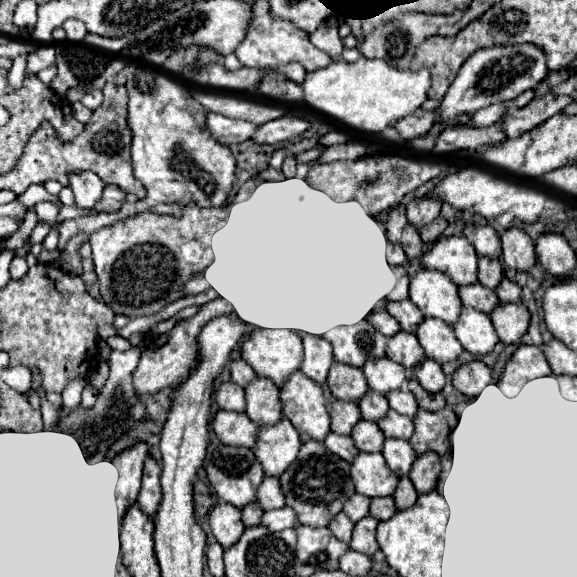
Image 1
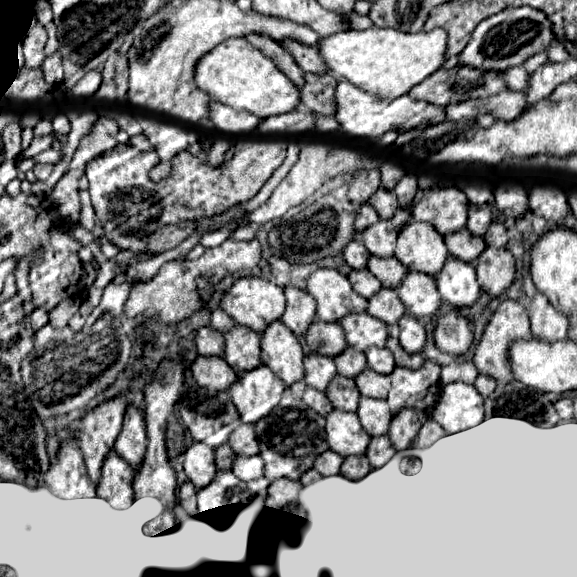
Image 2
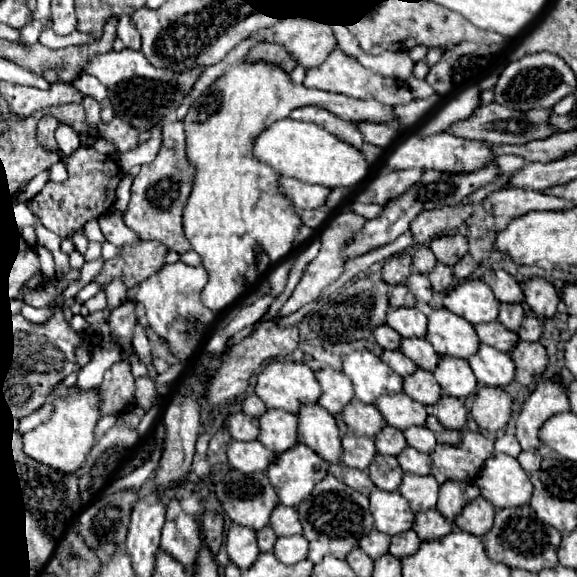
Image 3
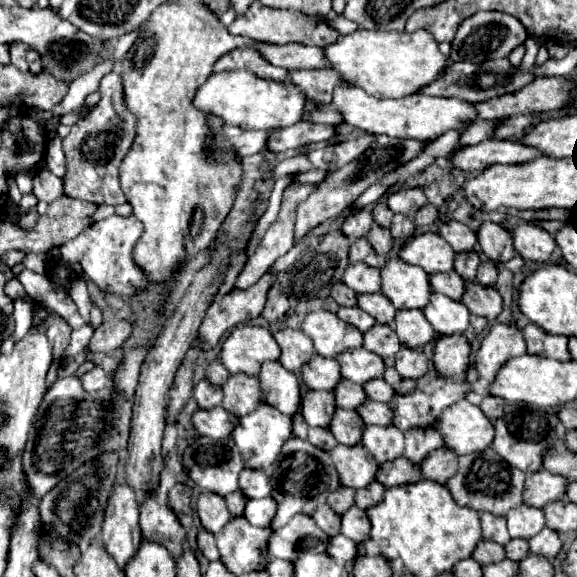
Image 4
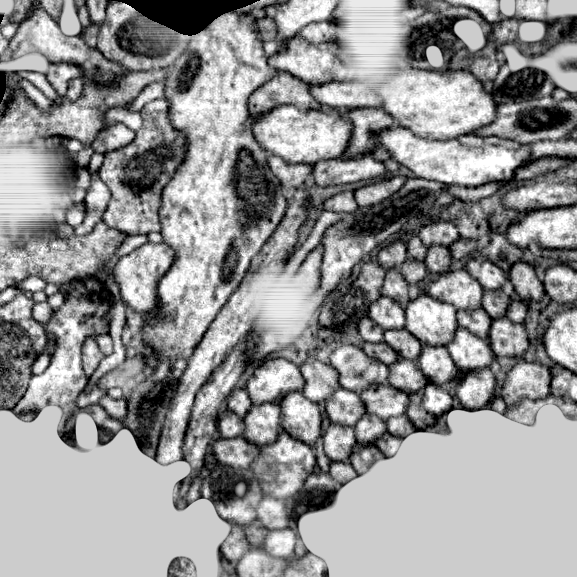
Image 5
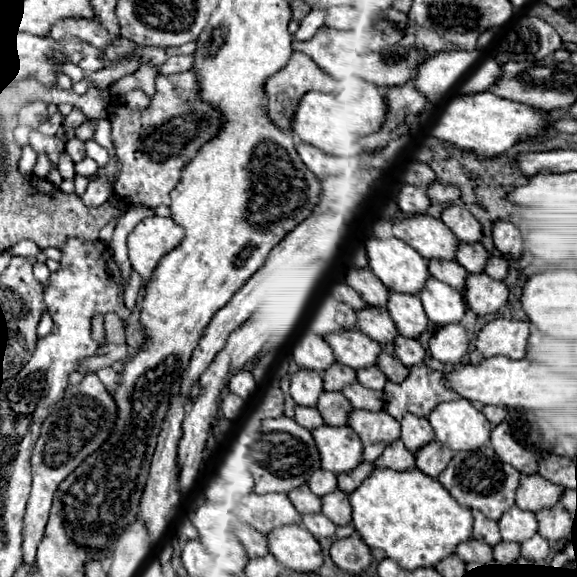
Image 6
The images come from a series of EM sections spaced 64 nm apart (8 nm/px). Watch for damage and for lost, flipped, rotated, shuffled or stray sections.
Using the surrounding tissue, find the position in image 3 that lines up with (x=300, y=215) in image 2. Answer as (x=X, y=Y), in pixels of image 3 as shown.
(x=335, y=301)

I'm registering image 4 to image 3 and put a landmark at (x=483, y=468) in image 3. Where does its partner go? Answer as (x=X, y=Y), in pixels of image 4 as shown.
(x=448, y=417)

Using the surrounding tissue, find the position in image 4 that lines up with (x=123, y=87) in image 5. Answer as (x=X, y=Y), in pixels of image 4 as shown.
(x=84, y=59)

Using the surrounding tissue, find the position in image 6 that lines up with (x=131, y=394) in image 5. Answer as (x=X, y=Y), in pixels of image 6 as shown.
(x=135, y=369)

